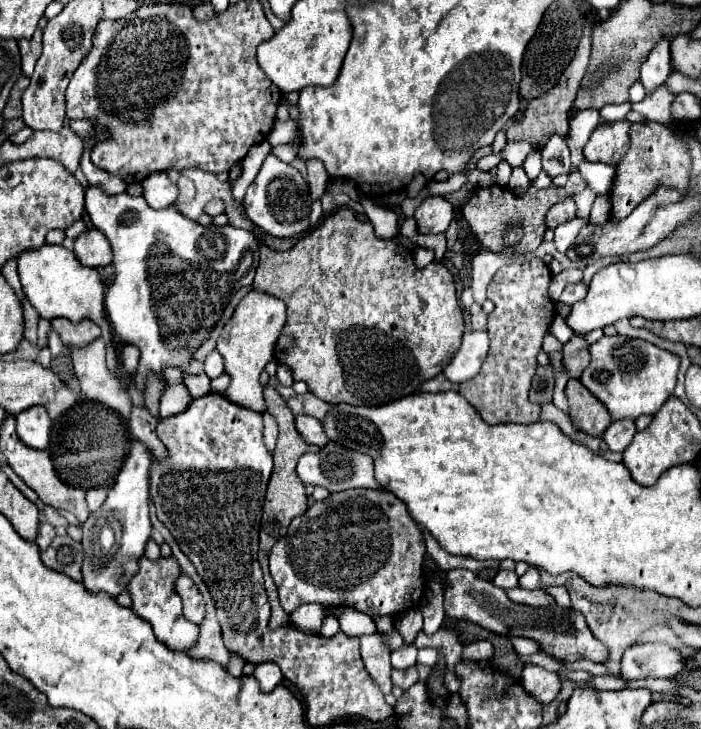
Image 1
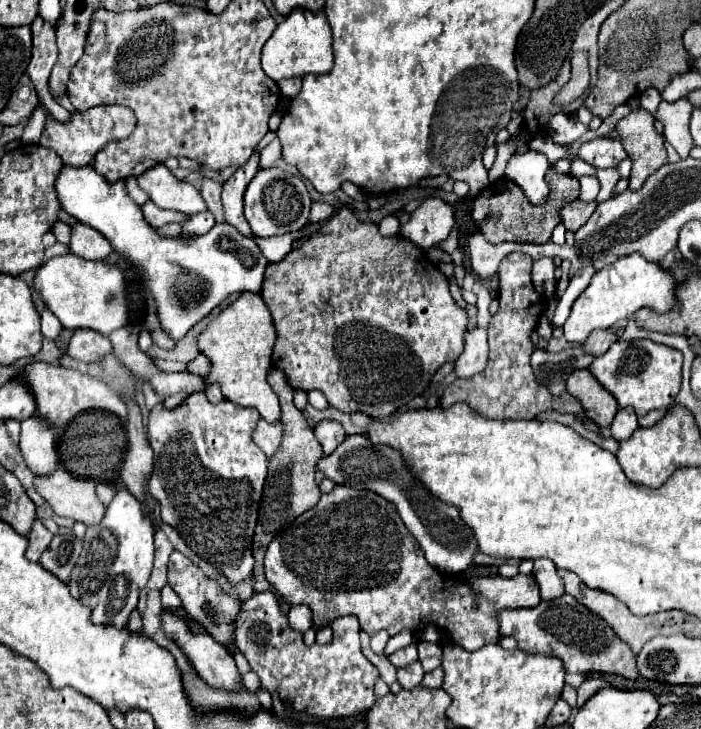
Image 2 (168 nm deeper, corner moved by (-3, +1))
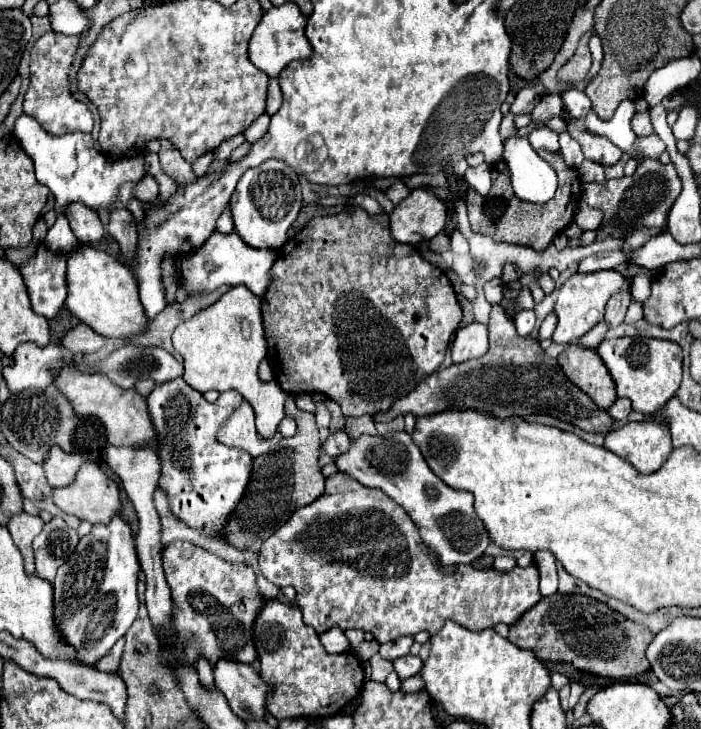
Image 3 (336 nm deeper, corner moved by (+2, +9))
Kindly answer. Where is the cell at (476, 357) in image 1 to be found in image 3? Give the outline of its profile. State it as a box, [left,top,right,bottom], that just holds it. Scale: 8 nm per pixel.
[451,323,487,363]

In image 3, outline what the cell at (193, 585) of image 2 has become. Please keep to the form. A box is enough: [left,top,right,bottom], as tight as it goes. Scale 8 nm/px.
[163,541,261,665]

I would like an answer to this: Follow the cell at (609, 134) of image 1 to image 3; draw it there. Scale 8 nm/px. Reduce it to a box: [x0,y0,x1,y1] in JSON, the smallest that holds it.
[569,121,623,165]

